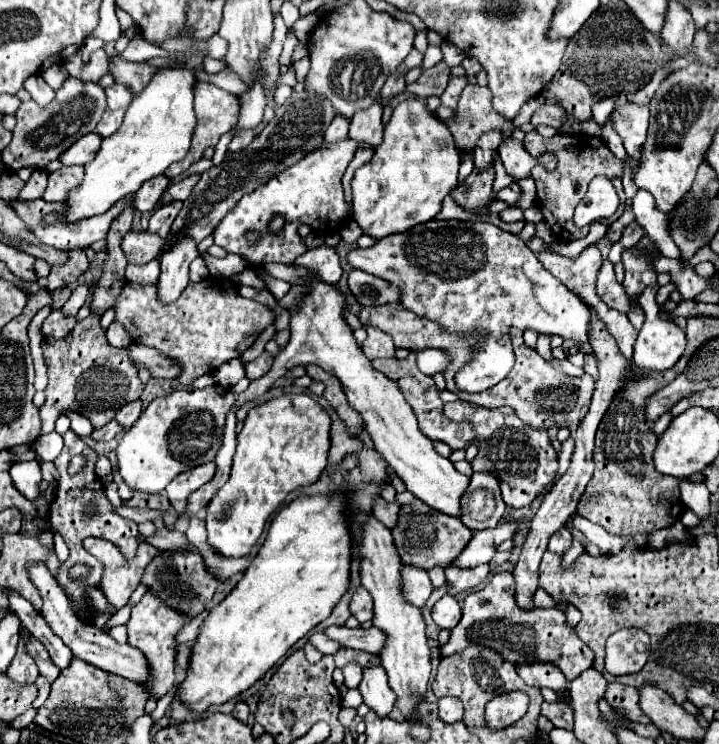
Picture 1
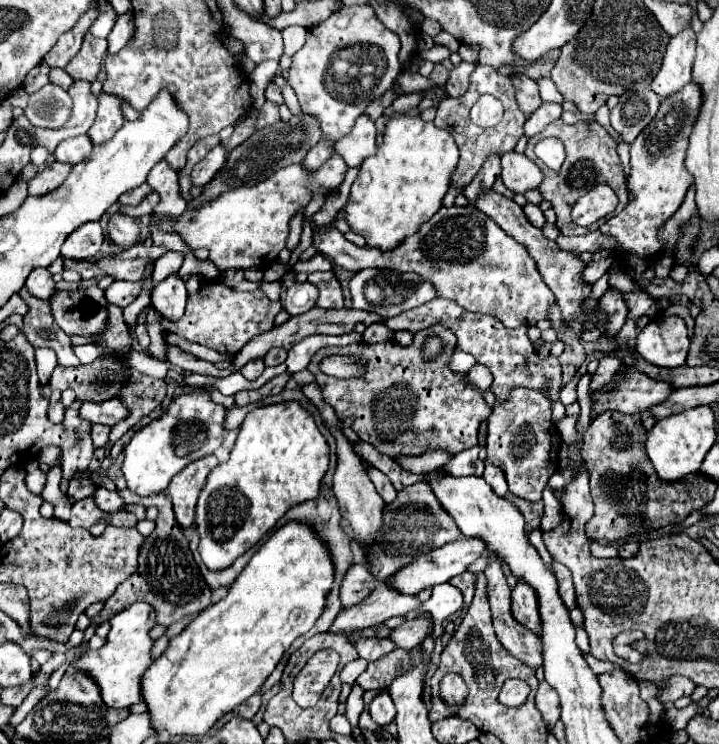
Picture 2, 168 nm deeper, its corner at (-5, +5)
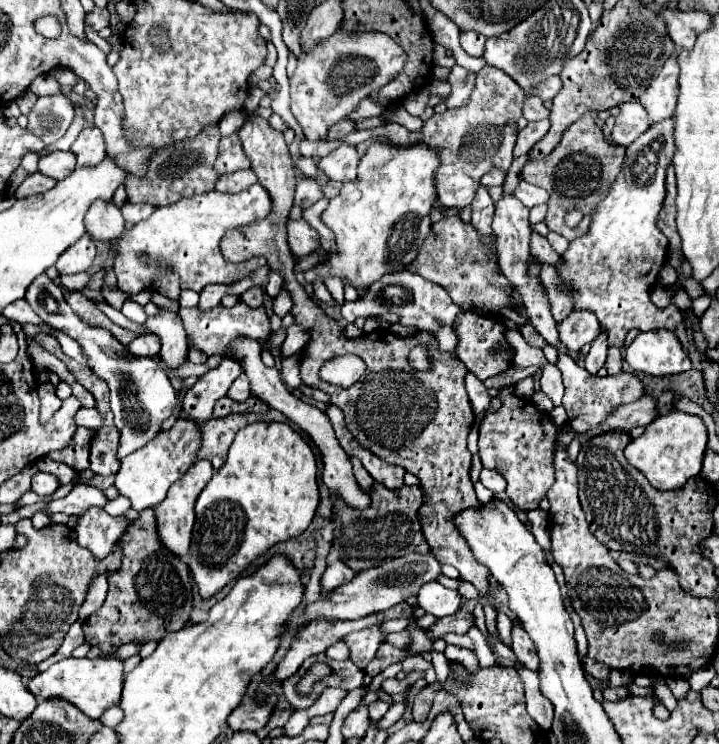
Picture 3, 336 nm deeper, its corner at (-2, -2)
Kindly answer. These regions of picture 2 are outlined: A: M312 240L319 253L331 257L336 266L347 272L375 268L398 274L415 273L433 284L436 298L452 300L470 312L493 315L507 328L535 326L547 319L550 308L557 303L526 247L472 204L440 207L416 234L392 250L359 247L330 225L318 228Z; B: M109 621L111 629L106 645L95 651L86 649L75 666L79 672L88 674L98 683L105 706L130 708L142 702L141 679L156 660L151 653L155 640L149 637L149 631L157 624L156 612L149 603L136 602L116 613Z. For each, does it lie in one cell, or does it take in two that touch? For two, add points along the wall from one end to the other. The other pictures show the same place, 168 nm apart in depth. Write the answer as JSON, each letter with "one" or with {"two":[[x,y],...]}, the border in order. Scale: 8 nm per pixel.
{"A":"one","B":"one"}

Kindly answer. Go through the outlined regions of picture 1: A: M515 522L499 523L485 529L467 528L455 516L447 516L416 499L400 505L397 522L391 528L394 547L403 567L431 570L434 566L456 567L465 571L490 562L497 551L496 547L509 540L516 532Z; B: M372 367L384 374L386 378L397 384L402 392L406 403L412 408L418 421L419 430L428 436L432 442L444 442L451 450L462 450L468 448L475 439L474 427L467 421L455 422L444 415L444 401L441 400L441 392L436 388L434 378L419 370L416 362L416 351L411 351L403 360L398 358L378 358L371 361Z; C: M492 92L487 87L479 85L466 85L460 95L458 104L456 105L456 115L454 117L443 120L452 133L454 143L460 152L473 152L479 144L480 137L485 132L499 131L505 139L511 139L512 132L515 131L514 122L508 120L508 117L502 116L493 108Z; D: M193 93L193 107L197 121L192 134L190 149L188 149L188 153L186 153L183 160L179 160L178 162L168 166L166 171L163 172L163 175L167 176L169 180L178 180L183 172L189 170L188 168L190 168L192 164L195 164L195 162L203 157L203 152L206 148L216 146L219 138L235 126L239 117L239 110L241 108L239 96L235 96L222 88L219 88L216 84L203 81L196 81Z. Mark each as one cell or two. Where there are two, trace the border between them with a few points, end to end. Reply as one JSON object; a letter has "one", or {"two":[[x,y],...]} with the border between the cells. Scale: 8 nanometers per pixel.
{"A":{"two":[[474,529],[464,546],[446,566]]},"B":"one","C":"one","D":"one"}

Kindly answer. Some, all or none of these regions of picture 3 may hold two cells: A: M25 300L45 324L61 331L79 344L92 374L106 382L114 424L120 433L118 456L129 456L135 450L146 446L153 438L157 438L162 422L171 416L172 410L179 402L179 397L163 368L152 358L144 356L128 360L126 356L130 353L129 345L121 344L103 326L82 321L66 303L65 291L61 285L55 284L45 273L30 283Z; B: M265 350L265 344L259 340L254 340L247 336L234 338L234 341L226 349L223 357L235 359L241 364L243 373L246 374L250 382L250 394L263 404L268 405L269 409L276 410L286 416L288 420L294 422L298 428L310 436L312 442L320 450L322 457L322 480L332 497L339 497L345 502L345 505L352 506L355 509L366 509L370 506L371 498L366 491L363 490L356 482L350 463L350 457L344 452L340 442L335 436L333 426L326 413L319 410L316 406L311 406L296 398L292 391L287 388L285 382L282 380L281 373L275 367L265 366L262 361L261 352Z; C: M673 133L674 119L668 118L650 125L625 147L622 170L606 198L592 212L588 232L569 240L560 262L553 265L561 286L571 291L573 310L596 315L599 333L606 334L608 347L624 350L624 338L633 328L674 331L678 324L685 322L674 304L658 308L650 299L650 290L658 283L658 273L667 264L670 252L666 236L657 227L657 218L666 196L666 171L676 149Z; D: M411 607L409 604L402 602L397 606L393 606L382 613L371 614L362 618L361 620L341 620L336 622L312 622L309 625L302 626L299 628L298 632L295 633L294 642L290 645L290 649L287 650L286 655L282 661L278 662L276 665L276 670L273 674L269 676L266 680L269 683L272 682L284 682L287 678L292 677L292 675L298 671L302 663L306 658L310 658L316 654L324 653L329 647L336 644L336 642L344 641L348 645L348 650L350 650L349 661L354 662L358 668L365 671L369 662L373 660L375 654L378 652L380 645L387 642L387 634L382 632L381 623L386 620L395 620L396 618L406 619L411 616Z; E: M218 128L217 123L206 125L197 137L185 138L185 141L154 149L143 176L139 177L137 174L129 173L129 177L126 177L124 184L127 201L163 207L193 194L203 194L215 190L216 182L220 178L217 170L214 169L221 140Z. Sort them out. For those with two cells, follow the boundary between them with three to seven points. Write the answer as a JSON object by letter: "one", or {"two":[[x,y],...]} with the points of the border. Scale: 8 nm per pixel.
{"A":"one","B":"one","C":"one","D":{"two":[[380,623],[352,630],[342,640]]},"E":"one"}

